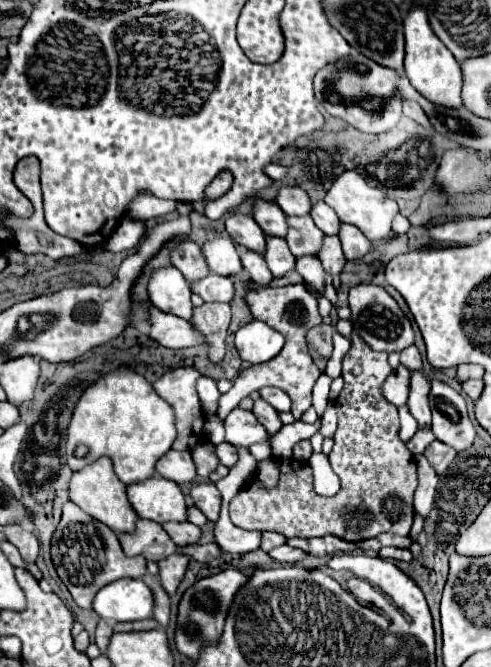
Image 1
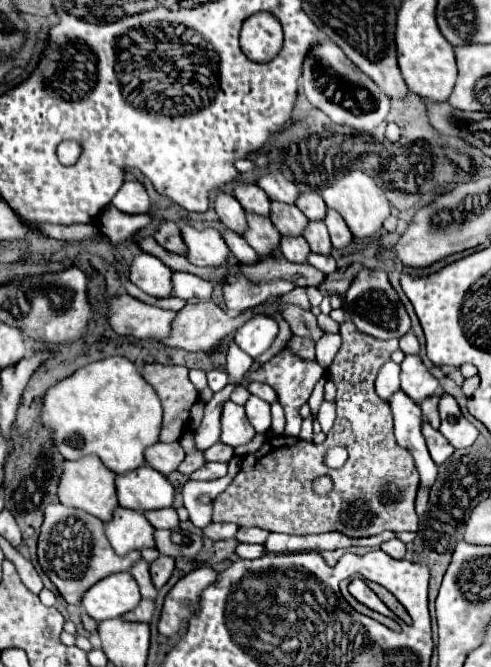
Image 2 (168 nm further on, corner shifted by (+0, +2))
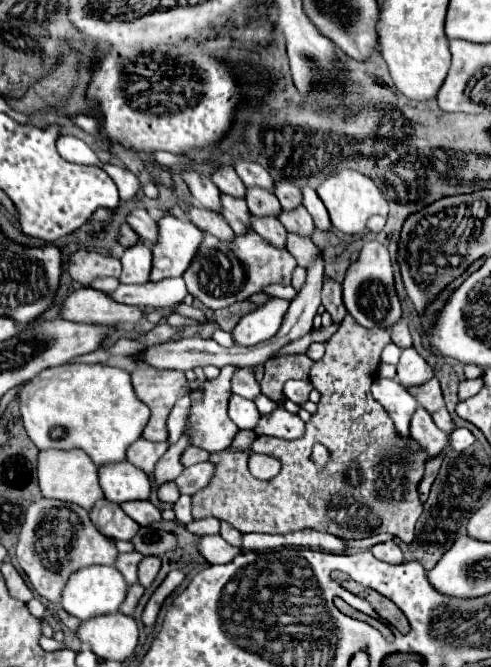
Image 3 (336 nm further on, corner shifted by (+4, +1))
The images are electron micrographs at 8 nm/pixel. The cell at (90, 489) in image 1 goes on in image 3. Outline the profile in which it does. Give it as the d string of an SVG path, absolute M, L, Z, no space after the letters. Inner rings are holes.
M43 450L39 452L39 486L45 498L73 502L83 506L87 512L95 506L95 502L103 500L103 490L99 486L99 468L83 454L83 450Z

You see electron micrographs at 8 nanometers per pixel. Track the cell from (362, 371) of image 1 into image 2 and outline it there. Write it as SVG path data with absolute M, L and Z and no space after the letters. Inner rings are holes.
M347 319L343 325L341 325L341 339L343 339L343 345L339 349L339 353L335 355L331 367L325 371L325 377L331 379L337 387L337 397L335 397L335 405L337 405L337 419L331 427L331 431L327 433L327 439L321 443L321 445L313 445L309 441L303 441L299 437L287 437L287 435L273 435L273 439L265 439L265 443L261 445L261 449L257 453L251 453L251 455L245 455L241 457L241 463L239 463L239 473L235 475L235 479L229 483L229 487L215 499L213 503L213 521L231 521L239 527L259 527L259 529L265 529L265 531L275 531L275 533L287 533L287 535L309 535L309 533L325 533L325 531L339 531L347 537L371 537L371 535L377 535L381 531L417 531L417 513L415 513L415 495L417 495L417 489L419 489L419 473L415 469L415 463L413 463L413 457L407 449L399 447L395 437L393 437L393 421L391 421L391 409L389 409L389 403L385 399L381 399L377 393L375 393L375 377L377 377L377 371L381 369L383 363L389 361L391 353L399 347L395 339L387 339L387 341L381 341L381 339L375 339L371 335L365 335L361 333L359 329L355 329L355 323L351 319ZM335 445L341 445L349 451L349 459L347 463L341 467L341 469L327 469L323 465L323 453L329 449L329 447L335 447ZM317 475L329 475L333 479L333 491L329 495L317 495L313 491L313 481L317 479Z

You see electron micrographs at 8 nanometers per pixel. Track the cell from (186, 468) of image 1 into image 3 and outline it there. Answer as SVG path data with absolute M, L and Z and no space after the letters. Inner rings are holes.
M139 438L127 448L127 462L131 462L133 466L141 468L151 476L151 470L155 470L155 462L159 462L167 448L169 442L149 442L145 438Z

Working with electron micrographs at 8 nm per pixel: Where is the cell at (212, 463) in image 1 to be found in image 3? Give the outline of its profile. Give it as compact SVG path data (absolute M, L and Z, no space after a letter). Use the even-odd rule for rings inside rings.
M165 482L165 484L161 484L159 490L157 490L157 494L159 494L159 498L161 498L163 502L175 502L175 500L179 498L179 490L177 490L175 482Z

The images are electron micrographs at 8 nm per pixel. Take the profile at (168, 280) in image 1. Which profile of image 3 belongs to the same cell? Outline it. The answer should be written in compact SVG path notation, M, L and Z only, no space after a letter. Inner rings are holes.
M139 240L135 246L123 252L121 264L123 264L123 274L119 280L123 284L147 284L151 280L151 266L153 266L151 246Z

